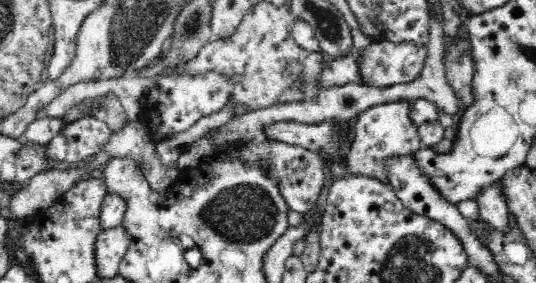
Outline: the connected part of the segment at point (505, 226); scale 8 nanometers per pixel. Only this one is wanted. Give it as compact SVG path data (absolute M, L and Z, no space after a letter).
M500 180L493 186L485 188L479 196L475 196L473 199L477 199L477 203L479 203L479 218L493 228L493 231L505 233L505 235L512 232L510 212L500 191Z

